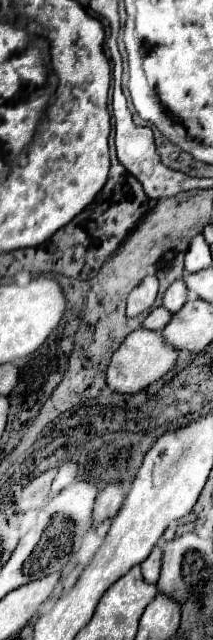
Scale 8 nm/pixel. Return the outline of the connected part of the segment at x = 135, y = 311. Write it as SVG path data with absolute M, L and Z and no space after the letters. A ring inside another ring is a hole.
M145 277L145 279L131 291L131 295L129 295L129 299L127 299L127 315L129 315L129 317L137 317L139 313L147 311L147 309L155 303L157 289L159 289L157 277Z

